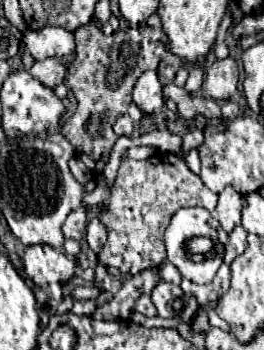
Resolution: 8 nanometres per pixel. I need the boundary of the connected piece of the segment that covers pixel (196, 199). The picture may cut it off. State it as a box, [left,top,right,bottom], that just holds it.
[96,153,218,275]

